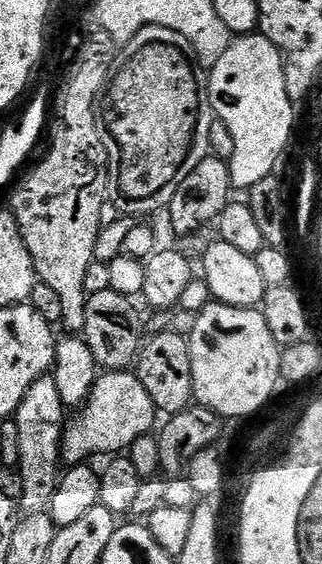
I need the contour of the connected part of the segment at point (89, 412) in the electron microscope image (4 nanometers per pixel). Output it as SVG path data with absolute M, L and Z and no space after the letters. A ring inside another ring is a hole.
M128 369L97 374L91 395L73 415L67 420L62 444L62 459L68 465L83 464L91 460L91 455L127 452L140 435L149 434L157 426L158 418L150 393L142 389L142 381Z

